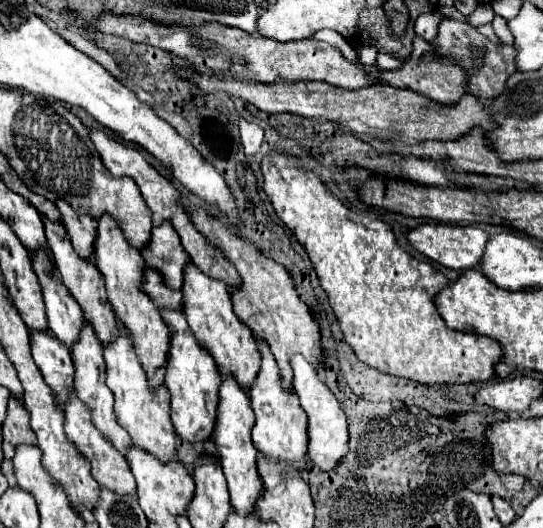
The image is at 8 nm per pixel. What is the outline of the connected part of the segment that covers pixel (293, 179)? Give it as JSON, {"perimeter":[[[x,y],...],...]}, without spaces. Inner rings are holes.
{"perimeter":[[[287,154],[265,156],[261,168],[265,176],[265,192],[277,216],[307,250],[307,256],[319,276],[319,284],[327,292],[329,304],[345,334],[345,340],[361,362],[383,374],[409,378],[419,384],[469,384],[473,380],[485,382],[495,376],[495,364],[501,360],[501,346],[485,336],[455,332],[447,328],[439,316],[435,308],[435,296],[449,284],[443,272],[435,272],[435,268],[427,262],[409,256],[397,244],[393,230],[382,220],[365,222],[363,218],[355,218],[333,194],[329,194],[329,190],[313,172],[293,164]]]}

